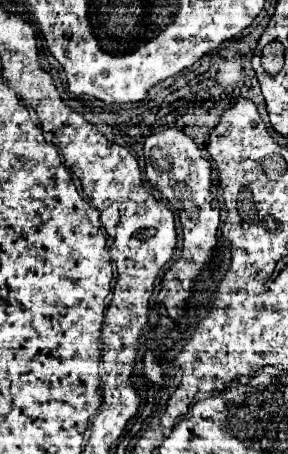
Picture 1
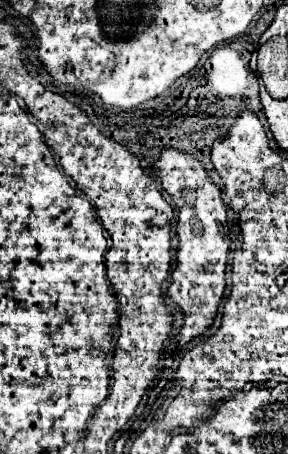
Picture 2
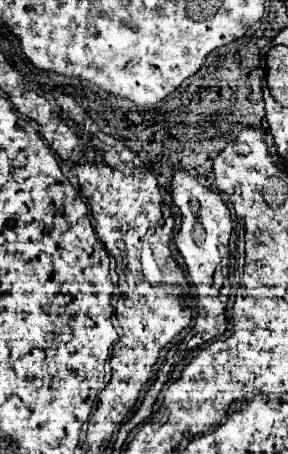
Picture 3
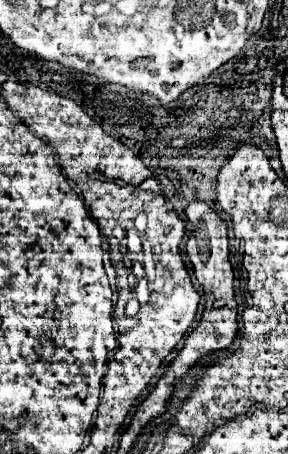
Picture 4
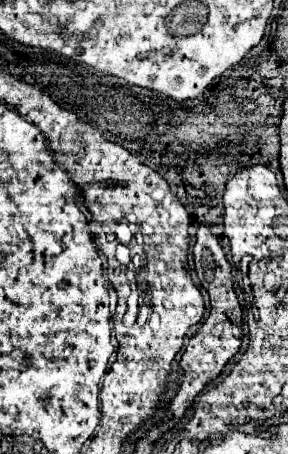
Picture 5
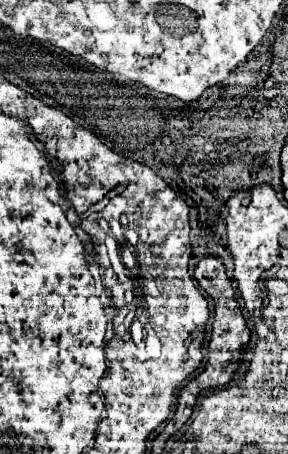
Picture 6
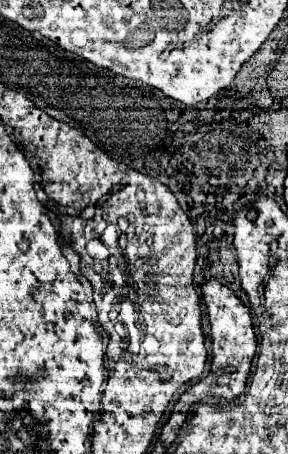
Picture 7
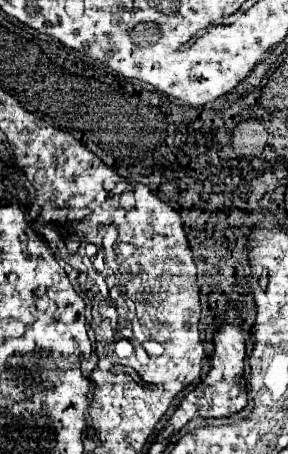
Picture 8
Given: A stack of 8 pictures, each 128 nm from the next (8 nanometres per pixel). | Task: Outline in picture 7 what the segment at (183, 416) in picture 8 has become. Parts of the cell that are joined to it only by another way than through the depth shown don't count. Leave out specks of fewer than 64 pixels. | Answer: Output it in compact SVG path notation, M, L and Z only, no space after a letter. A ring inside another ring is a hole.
M210 278L202 284L202 294L210 318L210 336L212 336L212 366L208 374L208 386L200 380L190 390L182 394L182 402L206 402L206 400L234 400L242 394L252 358L256 352L256 334L252 326L250 310L236 298L236 294L224 286L220 280Z

